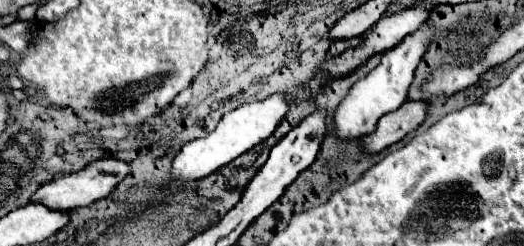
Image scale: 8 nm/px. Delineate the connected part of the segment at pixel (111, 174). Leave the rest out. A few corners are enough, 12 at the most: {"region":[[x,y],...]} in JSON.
{"region":[[101,159],[43,183],[31,201],[71,211],[107,197],[127,163]]}

